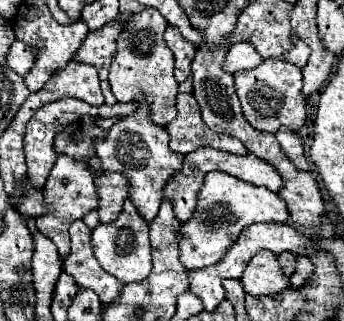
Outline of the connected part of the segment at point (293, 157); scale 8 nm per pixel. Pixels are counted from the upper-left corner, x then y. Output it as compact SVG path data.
M280 128L276 132L276 140L278 144L282 146L282 150L288 154L290 162L298 168L298 170L308 170L308 162L306 162L306 156L304 156L304 146L302 146L302 138L292 132L290 128Z

